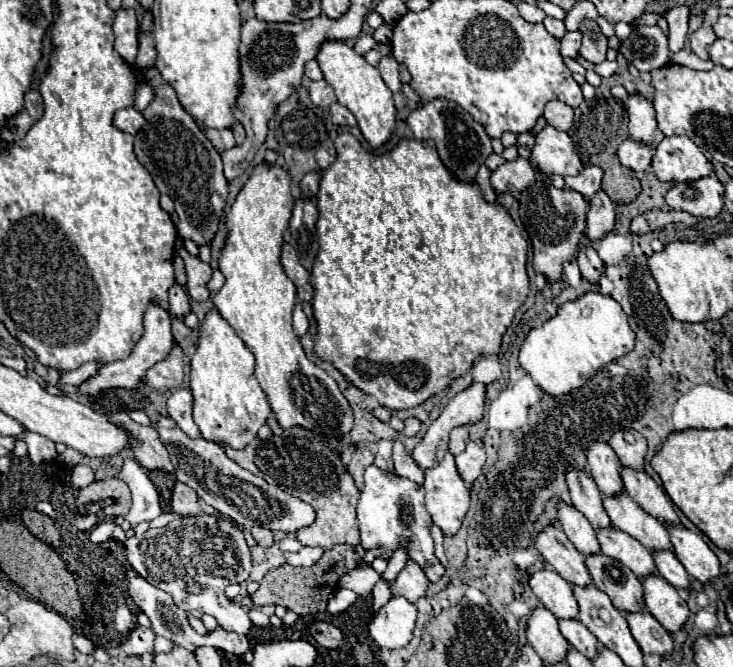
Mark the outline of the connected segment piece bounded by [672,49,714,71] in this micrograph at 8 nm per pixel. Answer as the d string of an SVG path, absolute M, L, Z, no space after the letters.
M683 49L678 53L674 53L672 55L672 61L673 63L686 65L691 69L702 71L708 71L712 69L712 67L714 66L714 63L710 59L709 60L700 59L697 55L695 55L693 52L687 49Z

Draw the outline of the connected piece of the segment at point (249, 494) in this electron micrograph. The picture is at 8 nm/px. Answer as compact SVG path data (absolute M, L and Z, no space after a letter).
M160 417L156 421L156 431L160 435L160 441L170 453L176 479L192 487L198 493L198 497L206 505L214 507L220 515L230 517L232 521L244 525L246 529L260 525L260 527L268 527L270 531L294 533L300 527L312 525L314 511L312 507L308 507L308 503L296 499L294 495L288 495L286 491L280 491L278 487L268 485L264 479L242 469L238 463L226 457L220 445L204 437L196 437L196 439L188 437L170 417Z

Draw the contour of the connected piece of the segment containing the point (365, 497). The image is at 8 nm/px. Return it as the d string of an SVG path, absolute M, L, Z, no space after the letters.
M370 465L364 471L364 489L360 493L356 513L360 521L360 539L362 539L364 549L382 545L386 549L382 557L390 557L392 551L398 547L398 543L406 541L408 559L416 561L420 567L432 565L436 561L432 537L430 533L426 533L430 515L424 509L424 487L422 485L406 477L398 477L390 471L378 469L376 465Z

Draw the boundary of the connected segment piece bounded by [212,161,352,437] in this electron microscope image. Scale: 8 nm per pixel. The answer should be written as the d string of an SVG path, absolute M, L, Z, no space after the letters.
M266 161L254 167L234 205L226 213L228 237L218 257L226 283L214 293L212 301L220 315L254 353L256 377L268 395L278 423L284 429L302 425L328 437L344 435L352 429L350 405L340 393L336 381L306 357L292 329L296 285L286 277L280 265L282 235L288 229L294 207L290 185L292 181L284 167Z

